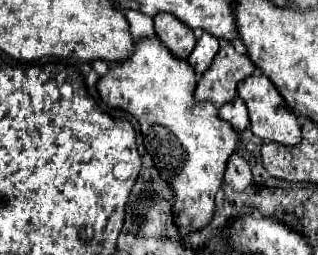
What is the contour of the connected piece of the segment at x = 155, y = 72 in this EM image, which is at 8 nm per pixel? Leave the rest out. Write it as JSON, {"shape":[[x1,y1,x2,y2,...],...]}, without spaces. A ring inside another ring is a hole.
{"shape":[[156,36,136,40,134,54,126,62,110,66,108,74,98,80,100,100,110,108,126,110,140,122,140,132,144,138,146,152,152,156,164,180,172,186,172,192,174,192,172,212,182,238,210,224,214,214,214,196,222,186,228,158,238,150,238,142,240,142,238,132,232,126,228,126,228,122,218,118,218,108,214,104,194,100,194,88,196,88,196,74,192,66,188,66,186,60,172,58,170,50]]}

